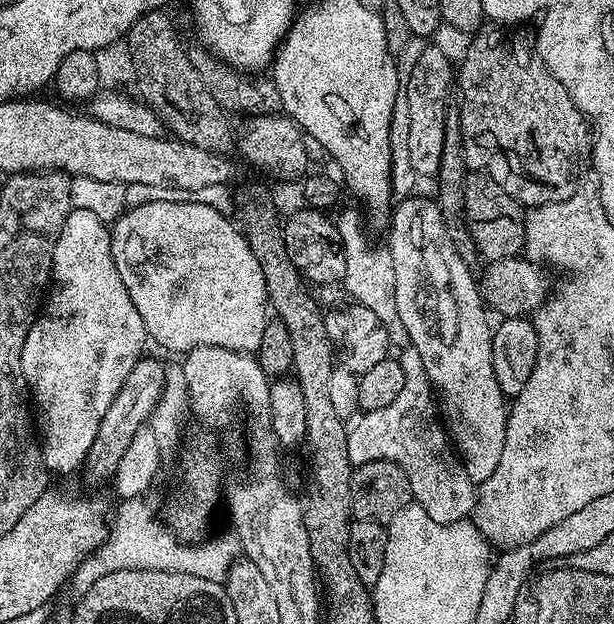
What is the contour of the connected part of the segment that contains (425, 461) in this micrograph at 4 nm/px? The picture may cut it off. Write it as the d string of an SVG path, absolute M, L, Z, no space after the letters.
M410 347L404 348L397 359L401 363L401 371L405 371L405 384L401 387L401 395L397 395L397 399L393 399L389 407L366 410L362 414L363 418L355 426L350 426L347 446L352 466L364 465L370 461L397 463L409 479L414 504L421 506L429 515L429 519L433 519L433 523L455 525L458 521L468 520L475 511L477 485L463 470L463 462L459 460L447 436L447 430L441 424L431 380L429 375L425 375L425 363L421 363L421 355L417 355L417 351Z

